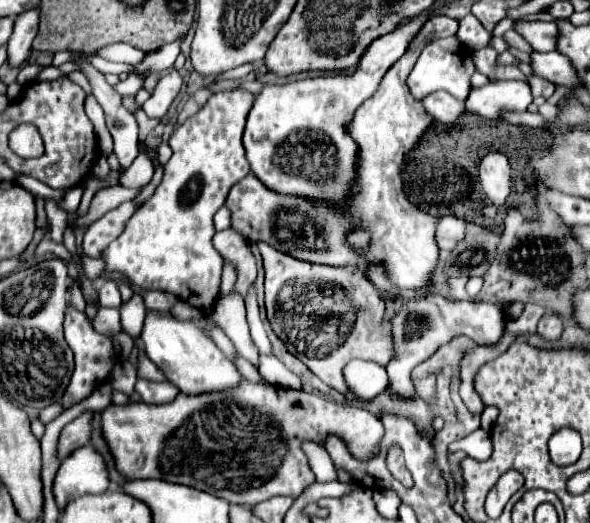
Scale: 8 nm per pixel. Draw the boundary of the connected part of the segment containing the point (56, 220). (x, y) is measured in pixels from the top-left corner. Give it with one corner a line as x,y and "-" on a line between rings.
45,201
45,213
47,213
47,219
51,223
51,233
49,237
55,241
55,243
63,243
63,231
67,227
67,213
61,211
55,201

